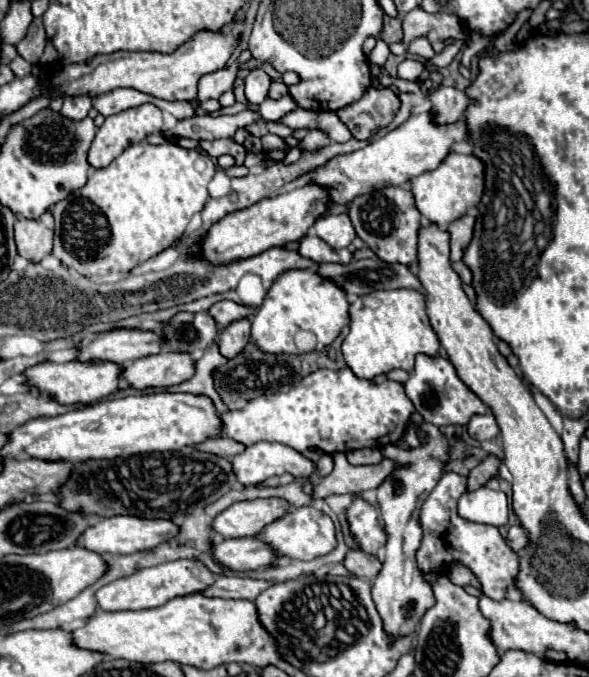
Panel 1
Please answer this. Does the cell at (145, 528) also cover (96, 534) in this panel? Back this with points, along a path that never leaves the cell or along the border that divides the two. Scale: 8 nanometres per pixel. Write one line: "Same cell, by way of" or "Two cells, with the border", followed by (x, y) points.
Same cell, by way of (122, 533)

